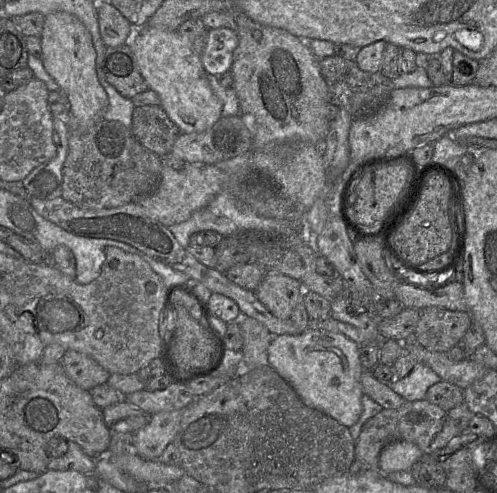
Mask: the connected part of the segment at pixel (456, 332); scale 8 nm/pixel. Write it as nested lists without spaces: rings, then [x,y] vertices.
[[[425,307],[420,309],[414,337],[428,350],[448,352],[464,337],[472,322],[472,316],[467,311]]]

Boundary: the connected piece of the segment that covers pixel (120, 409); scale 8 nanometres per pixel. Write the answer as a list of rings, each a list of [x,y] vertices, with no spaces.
[[[122,400],[102,409],[104,422],[111,431],[136,433],[147,425],[152,414]]]

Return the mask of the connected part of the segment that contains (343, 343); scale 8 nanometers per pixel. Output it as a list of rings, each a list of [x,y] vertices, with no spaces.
[[[307,329],[300,334],[274,336],[267,353],[269,366],[293,387],[306,406],[330,416],[348,428],[358,421],[362,413],[363,390],[360,377],[364,368],[360,362],[359,345],[356,342],[342,333]]]

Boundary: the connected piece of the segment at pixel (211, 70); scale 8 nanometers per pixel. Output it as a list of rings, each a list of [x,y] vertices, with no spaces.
[[[221,27],[208,30],[206,45],[200,55],[206,74],[220,75],[229,72],[233,62],[233,52],[238,43],[236,28]]]

